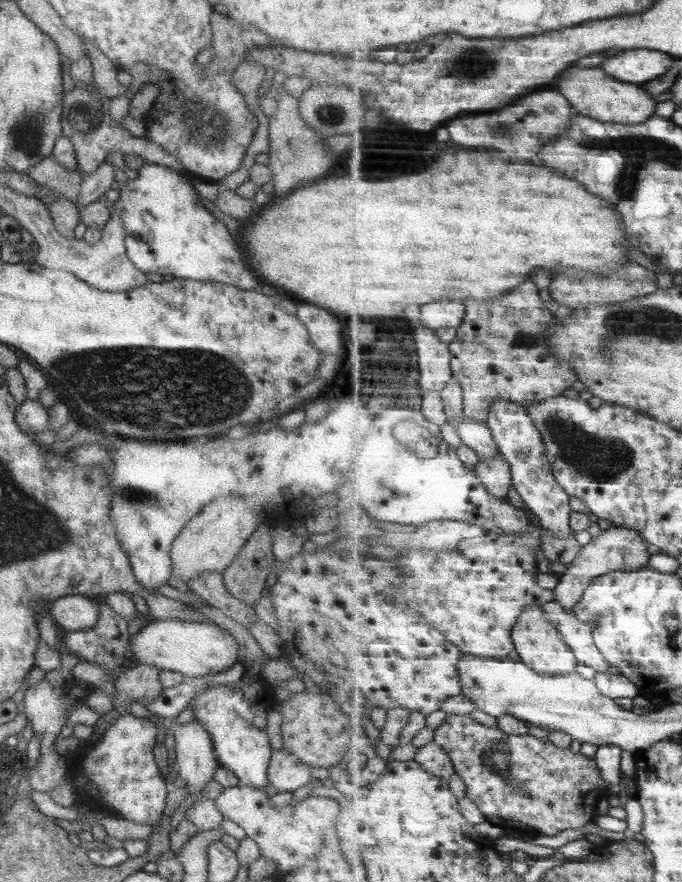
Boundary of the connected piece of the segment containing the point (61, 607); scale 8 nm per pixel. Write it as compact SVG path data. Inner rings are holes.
M66 595L57 598L48 611L59 626L68 631L86 630L98 620L95 598L84 595Z

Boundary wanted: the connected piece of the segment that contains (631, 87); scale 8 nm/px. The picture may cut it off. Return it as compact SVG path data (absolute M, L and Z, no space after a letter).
M574 64L558 78L557 90L567 95L580 114L599 119L600 122L615 122L637 125L650 121L656 115L658 98L636 83L622 82L614 78L605 68L581 67Z

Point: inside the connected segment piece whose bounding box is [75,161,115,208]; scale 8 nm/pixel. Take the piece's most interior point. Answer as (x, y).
(95, 185)

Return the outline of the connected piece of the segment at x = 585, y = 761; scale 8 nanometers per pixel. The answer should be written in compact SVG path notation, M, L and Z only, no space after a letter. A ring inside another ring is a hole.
M452 714L446 719L446 723L436 730L435 741L440 746L443 746L448 751L448 754L451 754L451 757L455 762L457 772L467 786L468 798L472 799L480 810L482 810L486 819L490 823L492 822L496 826L502 827L505 830L514 829L519 833L530 835L534 838L538 838L538 836L558 836L558 834L562 834L564 830L580 830L580 828L588 826L590 822L597 822L597 813L599 812L600 806L610 794L610 783L604 778L604 773L600 768L597 756L589 758L586 754L582 754L580 751L574 752L572 747L567 749L560 748L559 746L556 746L551 739L543 740L542 738L537 738L532 734L508 734L508 732L504 732L504 730L501 730L499 727L490 728L490 726L484 726L484 724L480 724L476 718L472 718L470 715L459 716Z

